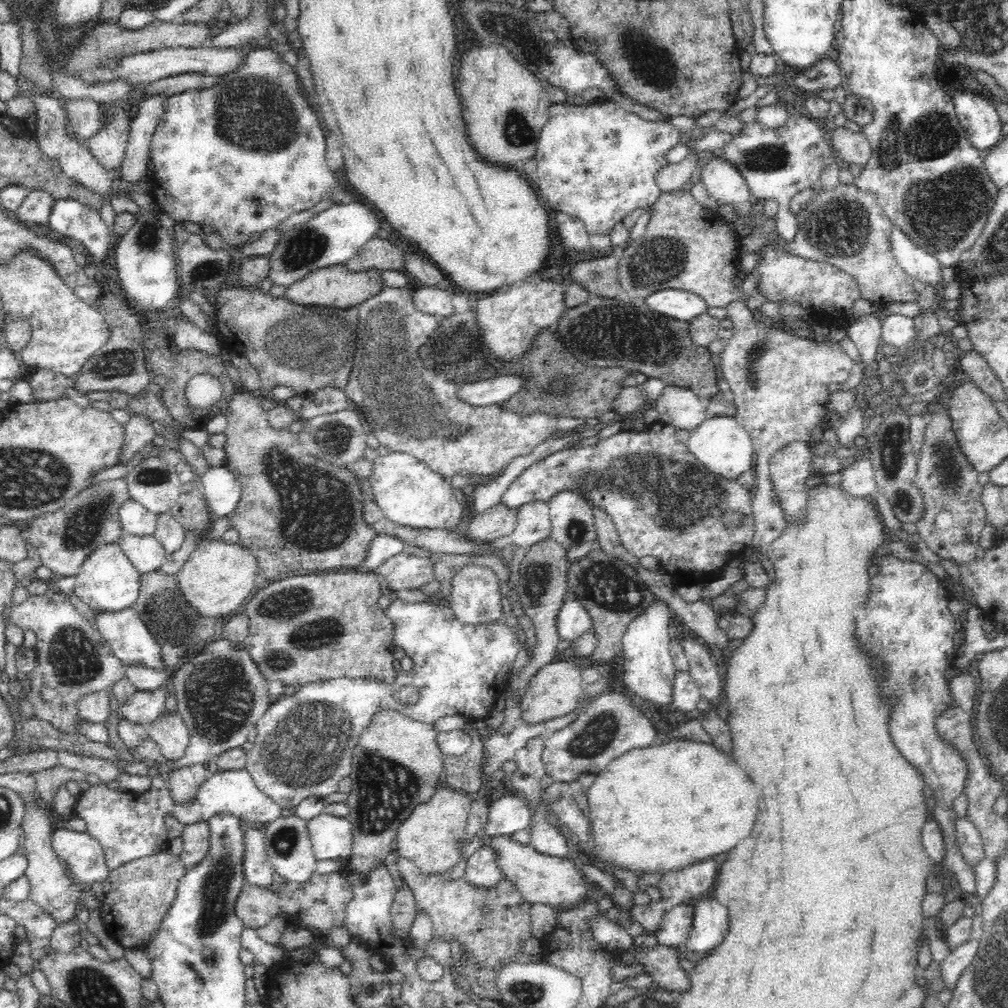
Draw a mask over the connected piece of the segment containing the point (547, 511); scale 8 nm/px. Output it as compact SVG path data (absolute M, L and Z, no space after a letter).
M534 501L519 508L517 525L506 536L496 539L498 546L515 544L529 549L533 544L547 539L551 534L551 508L549 503Z

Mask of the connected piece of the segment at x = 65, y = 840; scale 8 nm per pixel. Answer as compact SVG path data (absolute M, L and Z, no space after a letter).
M57 829L53 832L53 848L68 876L83 889L108 881L111 870L104 848L87 832Z

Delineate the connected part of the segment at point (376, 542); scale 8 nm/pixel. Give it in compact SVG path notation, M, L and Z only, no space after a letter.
M375 535L364 552L362 562L358 562L354 570L363 573L376 572L377 568L390 556L403 552L403 550L404 543L400 539L388 535Z

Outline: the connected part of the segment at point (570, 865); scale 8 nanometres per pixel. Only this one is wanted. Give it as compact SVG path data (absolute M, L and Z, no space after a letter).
M496 834L488 839L488 848L495 855L494 867L498 867L502 879L512 884L527 903L542 903L560 909L560 906L576 904L592 892L590 884L581 877L572 859L542 854L532 844L514 840L514 835Z

